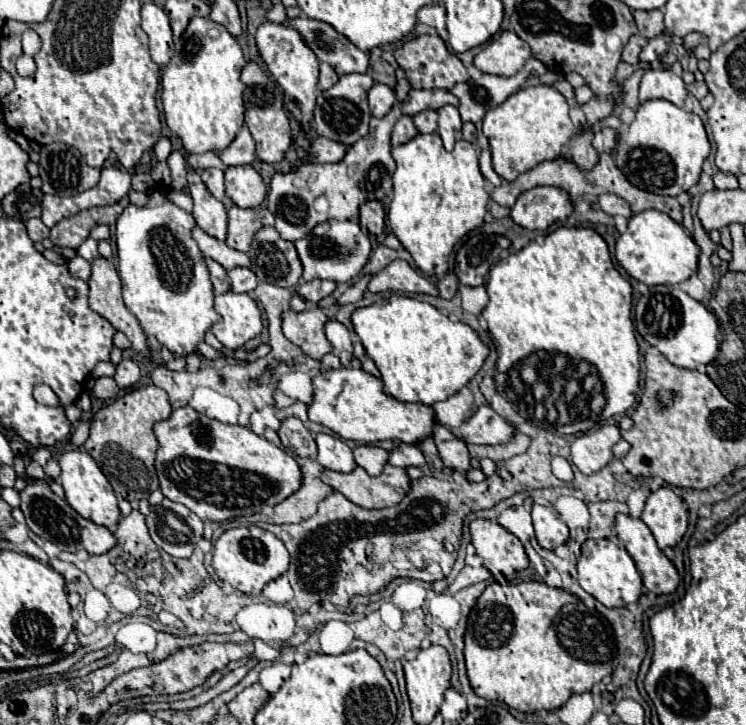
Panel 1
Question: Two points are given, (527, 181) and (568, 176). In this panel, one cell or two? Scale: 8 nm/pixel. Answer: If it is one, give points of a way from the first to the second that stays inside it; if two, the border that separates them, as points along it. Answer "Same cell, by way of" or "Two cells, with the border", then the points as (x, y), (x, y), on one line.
Same cell, by way of (548, 177)

